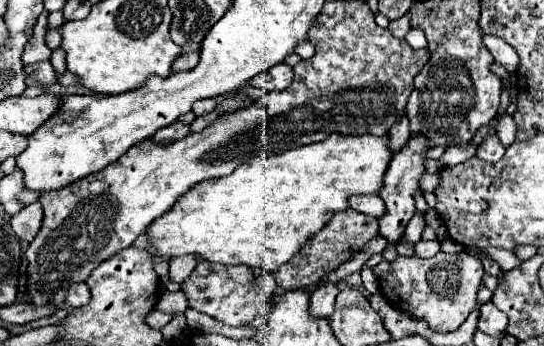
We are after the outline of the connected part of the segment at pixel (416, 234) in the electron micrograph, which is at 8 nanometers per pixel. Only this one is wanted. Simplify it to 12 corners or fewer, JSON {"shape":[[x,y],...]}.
{"shape":[[422,192],[414,194],[416,214],[406,226],[404,242],[422,240],[424,210],[428,204]]}

